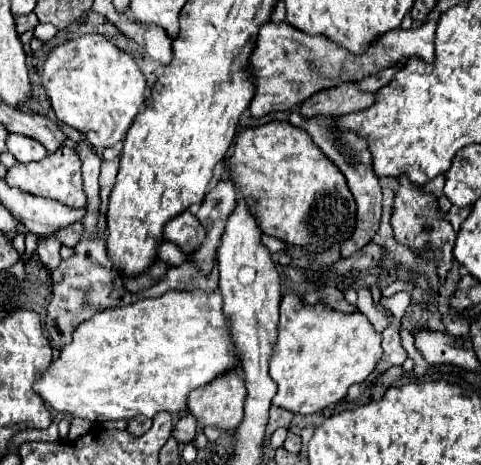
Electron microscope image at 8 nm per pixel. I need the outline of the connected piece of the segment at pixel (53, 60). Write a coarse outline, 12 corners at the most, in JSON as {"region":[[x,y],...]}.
{"region":[[99,34],[55,46],[41,84],[97,150],[145,104],[135,60]]}

